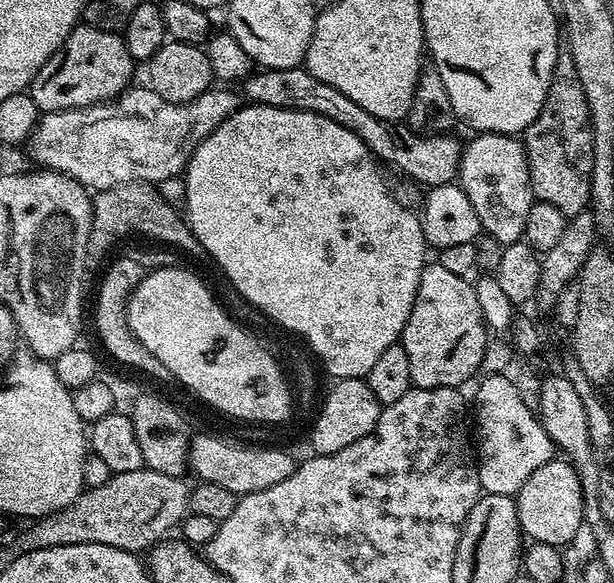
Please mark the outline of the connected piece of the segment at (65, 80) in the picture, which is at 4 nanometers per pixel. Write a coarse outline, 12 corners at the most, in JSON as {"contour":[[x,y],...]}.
{"contour":[[81,23],[30,94],[41,114],[111,102],[133,84],[119,32]]}

